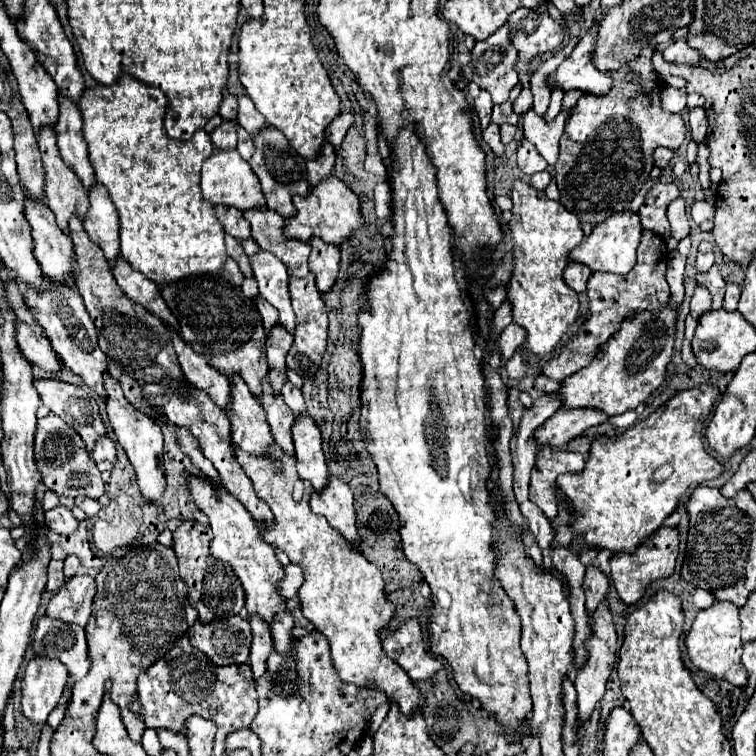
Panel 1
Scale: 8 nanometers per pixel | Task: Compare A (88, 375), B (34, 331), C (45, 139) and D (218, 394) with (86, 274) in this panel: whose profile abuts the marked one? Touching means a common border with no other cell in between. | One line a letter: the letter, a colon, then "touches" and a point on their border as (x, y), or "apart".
A: touches (93, 323)
B: apart
C: touches (69, 219)
D: touches (176, 356)

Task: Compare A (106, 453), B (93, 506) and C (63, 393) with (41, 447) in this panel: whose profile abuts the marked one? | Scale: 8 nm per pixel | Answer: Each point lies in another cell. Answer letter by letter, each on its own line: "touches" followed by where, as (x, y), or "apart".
A: touches (91, 457)
B: touches (86, 496)
C: touches (73, 428)

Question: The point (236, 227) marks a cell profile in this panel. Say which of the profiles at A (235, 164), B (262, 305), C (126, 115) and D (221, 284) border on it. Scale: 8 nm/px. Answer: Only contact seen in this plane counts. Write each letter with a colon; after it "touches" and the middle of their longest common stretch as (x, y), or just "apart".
A: touches (229, 206)
B: apart
C: touches (218, 220)
D: apart

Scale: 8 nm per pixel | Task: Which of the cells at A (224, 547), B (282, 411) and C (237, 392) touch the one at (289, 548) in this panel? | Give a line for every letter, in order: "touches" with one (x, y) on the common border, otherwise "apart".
A: touches (263, 537)
B: touches (282, 449)
C: touches (252, 452)

